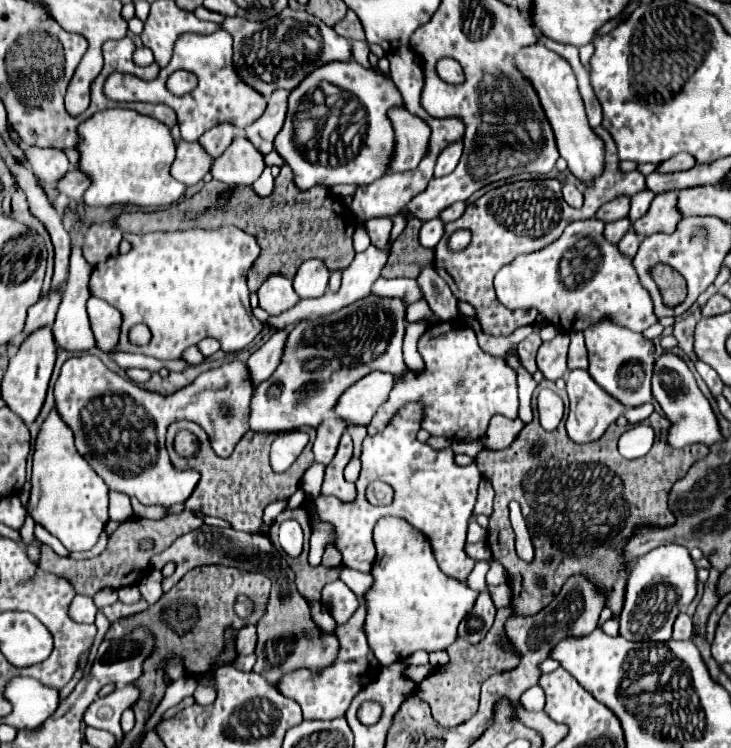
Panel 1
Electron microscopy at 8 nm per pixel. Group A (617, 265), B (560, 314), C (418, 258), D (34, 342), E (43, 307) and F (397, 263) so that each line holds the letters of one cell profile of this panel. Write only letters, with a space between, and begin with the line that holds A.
A B
C F
D
E

